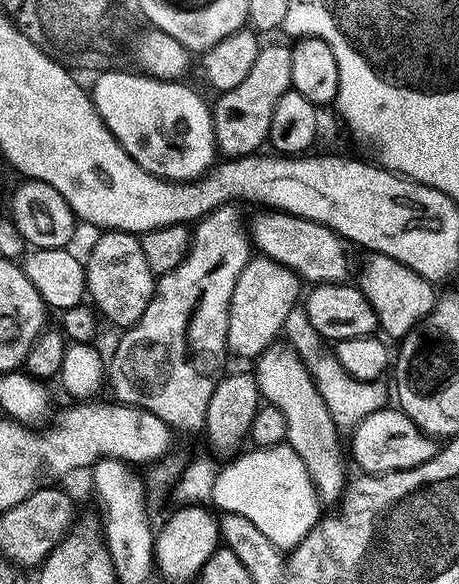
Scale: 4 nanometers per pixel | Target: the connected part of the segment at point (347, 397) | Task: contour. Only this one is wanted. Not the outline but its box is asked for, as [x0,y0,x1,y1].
[282,307,384,430]

